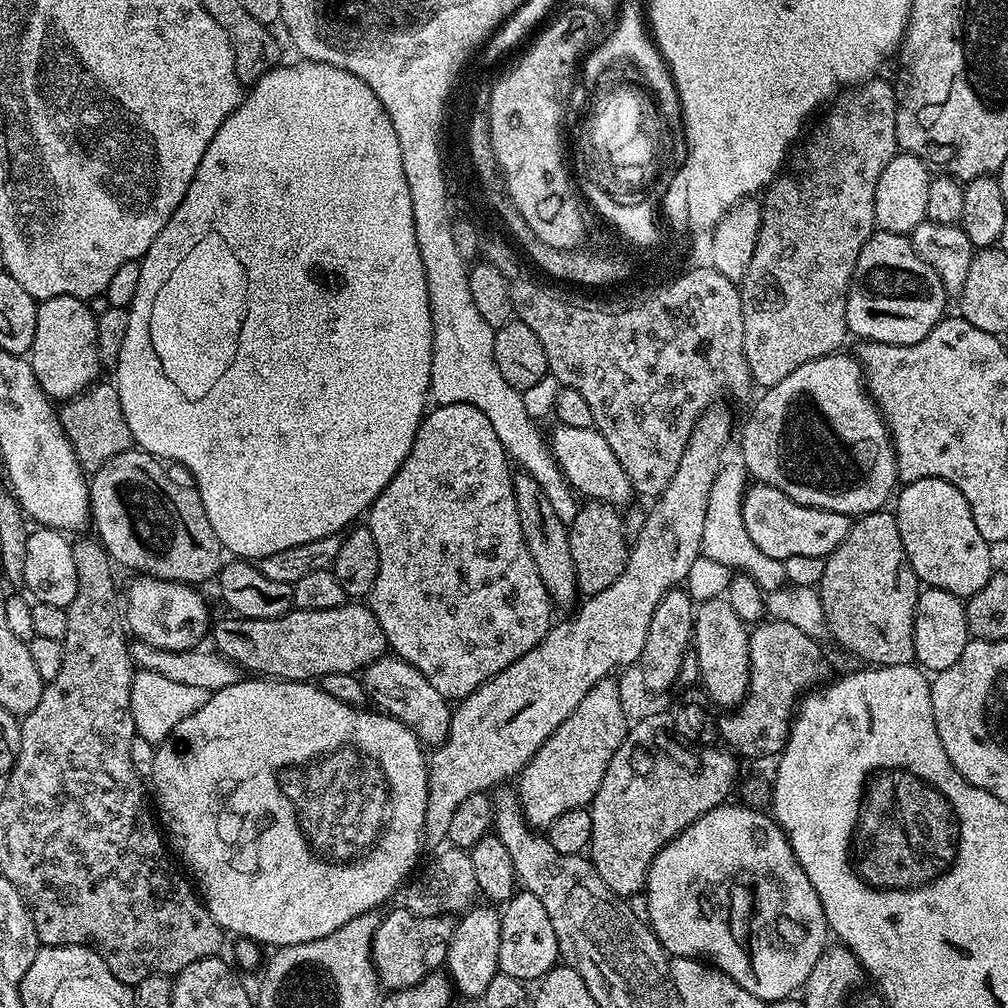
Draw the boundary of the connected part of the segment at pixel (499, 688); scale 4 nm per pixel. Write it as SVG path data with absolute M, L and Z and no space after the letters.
M720 402L713 403L698 418L682 454L682 462L678 462L678 470L674 470L674 478L670 478L660 495L651 501L645 514L645 525L642 526L640 536L631 543L628 560L617 581L601 593L587 597L583 601L585 604L581 603L571 613L572 621L553 623L538 646L522 654L518 662L506 666L506 670L478 686L478 690L455 705L448 738L430 756L428 805L424 823L424 838L429 845L443 845L449 839L450 818L454 818L458 806L462 806L462 802L470 798L470 794L487 793L508 782L511 776L512 779L519 777L542 742L546 742L546 738L550 738L550 734L554 734L554 730L558 730L558 726L562 726L562 722L566 722L566 718L570 718L570 714L578 710L578 702L582 702L582 698L590 694L596 683L609 679L615 668L615 672L623 670L639 661L654 610L658 609L659 602L668 591L685 583L690 574L690 566L702 554L702 526L706 526L706 506L710 502L710 490L725 459L724 447L731 440L733 443L732 416Z

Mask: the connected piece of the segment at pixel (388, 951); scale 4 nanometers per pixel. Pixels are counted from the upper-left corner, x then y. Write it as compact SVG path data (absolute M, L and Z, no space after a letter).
M397 906L388 917L385 915L372 943L372 961L381 985L388 990L409 988L422 982L429 972L443 969L453 927L453 921L447 916L419 916L403 906Z

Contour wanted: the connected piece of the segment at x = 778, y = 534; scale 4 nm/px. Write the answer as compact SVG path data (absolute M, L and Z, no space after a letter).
M759 482L753 483L744 494L742 521L758 550L778 560L791 558L794 554L814 554L827 558L853 526L853 521L847 516L821 508L807 508L782 494L782 490L774 490L774 486Z

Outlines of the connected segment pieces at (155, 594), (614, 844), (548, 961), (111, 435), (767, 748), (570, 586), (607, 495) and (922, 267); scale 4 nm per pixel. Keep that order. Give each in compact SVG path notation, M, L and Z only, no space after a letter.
M143 574L135 579L128 588L128 596L126 592L126 628L131 635L133 632L136 640L162 650L185 652L197 647L200 639L209 635L208 604L196 593L199 591L193 585Z
M655 714L635 721L629 727L622 746L614 750L614 758L610 758L606 774L602 774L602 786L598 786L598 794L594 794L590 805L590 859L602 882L606 882L606 886L615 896L632 898L635 892L643 893L648 882L648 871L657 854L675 836L682 834L682 830L689 828L699 816L725 803L738 784L738 760L731 751L720 746L700 746L697 747L697 752L692 748L683 748L668 733L671 724L670 717Z
M523 890L509 895L507 900L508 905L500 912L500 971L510 974L510 978L518 978L521 982L539 982L551 968L557 967L560 960L560 947L554 934L554 925L550 922L550 914L546 914L542 902L538 902L534 894Z
M115 383L93 384L73 400L63 401L59 405L58 415L62 430L74 446L74 454L85 473L97 472L103 464L110 462L110 458L129 451L133 447L130 426L126 422L126 414L122 414L122 402L118 398Z
M771 618L757 623L749 631L748 693L741 704L725 711L724 717L720 716L718 720L719 739L737 757L749 756L752 760L760 760L763 756L776 758L784 751L798 701L809 690L815 689L828 672L828 664L823 660L824 652L816 643L817 637L803 633L789 622Z
M513 471L512 485L518 506L518 522L522 522L522 538L526 542L526 550L530 550L530 558L534 558L534 566L538 566L538 578L542 578L542 586L546 586L548 597L557 609L571 609L577 603L578 589L574 561L570 554L569 525L557 517L554 505L546 499L542 486L538 486L528 472Z
M560 424L553 430L552 436L550 432L550 447L562 474L581 497L613 506L628 506L633 503L634 489L630 478L626 478L622 462L614 458L614 450L610 450L606 438L602 438L597 428L593 426L578 430L578 426Z
M876 230L873 231L872 237L868 239L866 246L862 246L862 250L858 254L856 265L854 266L854 274L852 275L852 284L848 287L848 301L846 302L848 331L853 337L864 336L860 338L877 344L913 344L914 342L922 342L922 338L926 338L926 334L930 334L930 330L934 330L937 322L945 319L946 311L944 312L944 307L947 306L948 300L950 300L950 293L944 289L942 278L914 250L912 241L907 235L898 232L881 232Z

